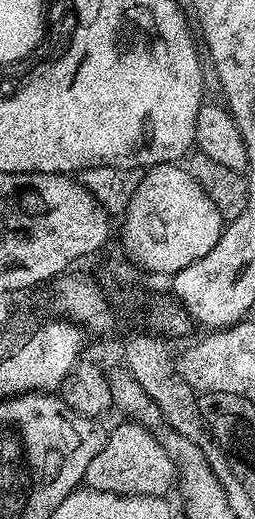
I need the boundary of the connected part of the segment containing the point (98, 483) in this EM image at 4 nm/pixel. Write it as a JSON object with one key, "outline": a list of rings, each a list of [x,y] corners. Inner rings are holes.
{"outline":[[[124,420],[124,425],[119,425],[115,430],[106,434],[101,451],[97,451],[95,458],[85,467],[83,485],[97,491],[109,491],[113,495],[133,495],[134,497],[167,497],[170,489],[177,485],[177,470],[175,460],[167,454],[162,440],[151,434],[152,430],[142,423],[134,420]]]}

